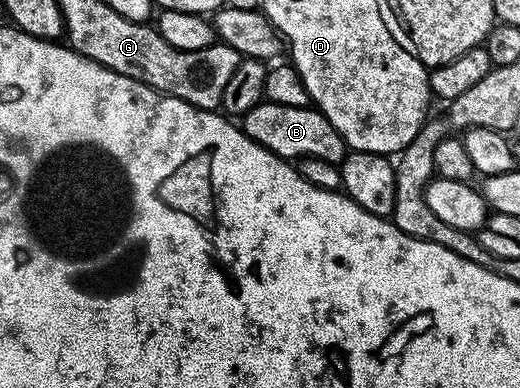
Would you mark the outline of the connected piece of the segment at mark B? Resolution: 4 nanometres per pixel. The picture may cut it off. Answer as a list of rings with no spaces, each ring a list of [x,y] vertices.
[[[263,101],[248,109],[246,115],[241,116],[240,126],[249,139],[264,145],[264,149],[276,153],[281,159],[287,161],[297,161],[304,157],[320,157],[320,161],[341,164],[348,154],[348,148],[340,133],[336,133],[328,117],[324,117],[321,111],[313,106],[276,105]]]

